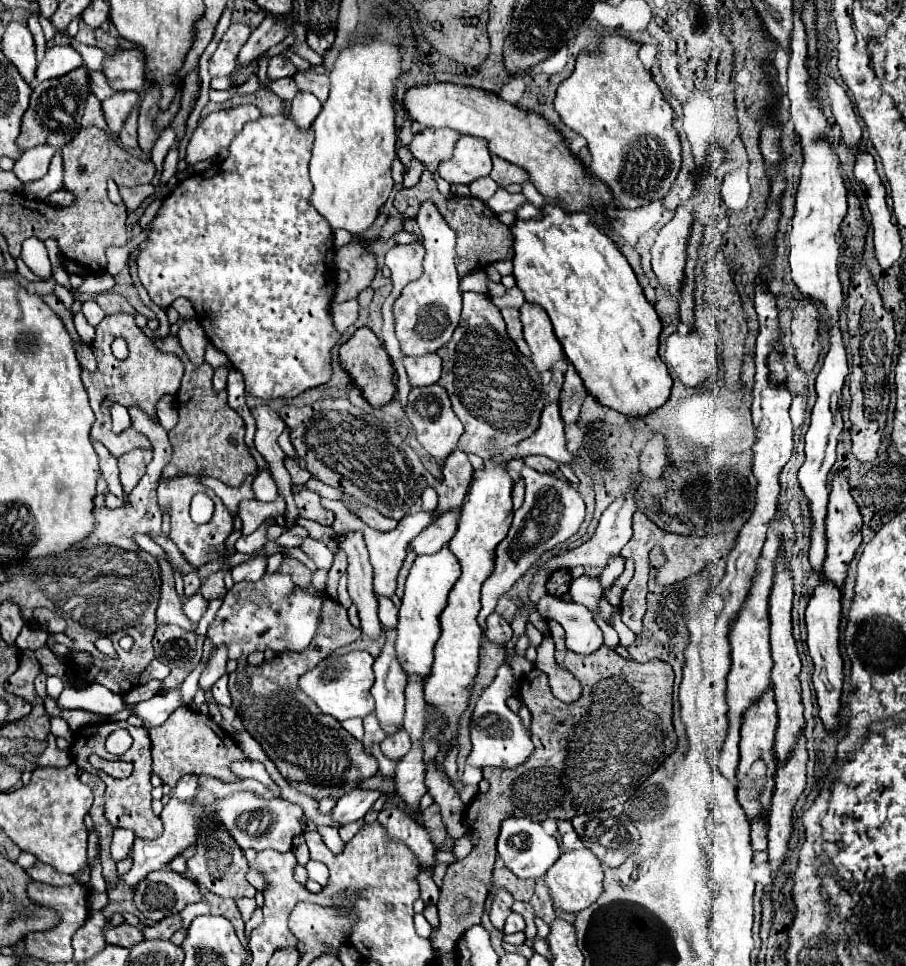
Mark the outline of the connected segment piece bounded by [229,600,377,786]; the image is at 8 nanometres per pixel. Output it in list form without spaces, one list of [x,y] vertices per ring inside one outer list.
[[[325,600],[321,630],[305,652],[285,652],[275,656],[271,666],[269,662],[257,668],[239,666],[229,674],[229,694],[237,716],[287,782],[297,780],[317,786],[343,786],[369,780],[377,774],[377,760],[363,752],[363,744],[359,740],[345,732],[335,718],[319,712],[309,698],[297,696],[297,678],[321,662],[327,652],[353,642],[359,634],[359,628],[349,621],[347,609]]]

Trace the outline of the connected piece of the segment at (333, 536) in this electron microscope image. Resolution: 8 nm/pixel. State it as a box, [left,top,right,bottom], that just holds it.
[297,518,339,554]

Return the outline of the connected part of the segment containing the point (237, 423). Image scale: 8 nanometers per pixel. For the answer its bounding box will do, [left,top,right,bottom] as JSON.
[155,336,257,488]

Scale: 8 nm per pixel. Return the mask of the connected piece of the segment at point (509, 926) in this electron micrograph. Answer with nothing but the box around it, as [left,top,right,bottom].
[503,914,525,934]

